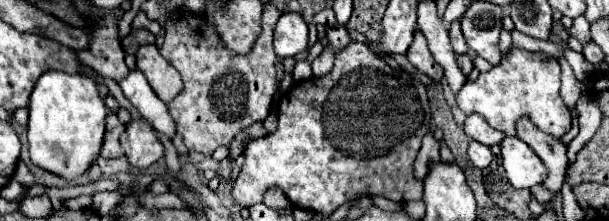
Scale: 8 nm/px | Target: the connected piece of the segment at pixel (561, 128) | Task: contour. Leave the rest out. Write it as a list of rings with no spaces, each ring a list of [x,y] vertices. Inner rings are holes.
[[[512,48],[490,72],[482,72],[478,80],[466,82],[456,100],[464,114],[474,112],[484,116],[494,130],[500,130],[506,136],[516,136],[514,124],[524,116],[542,132],[556,138],[562,138],[572,126],[570,110],[560,98],[560,64],[556,58],[542,52]]]

